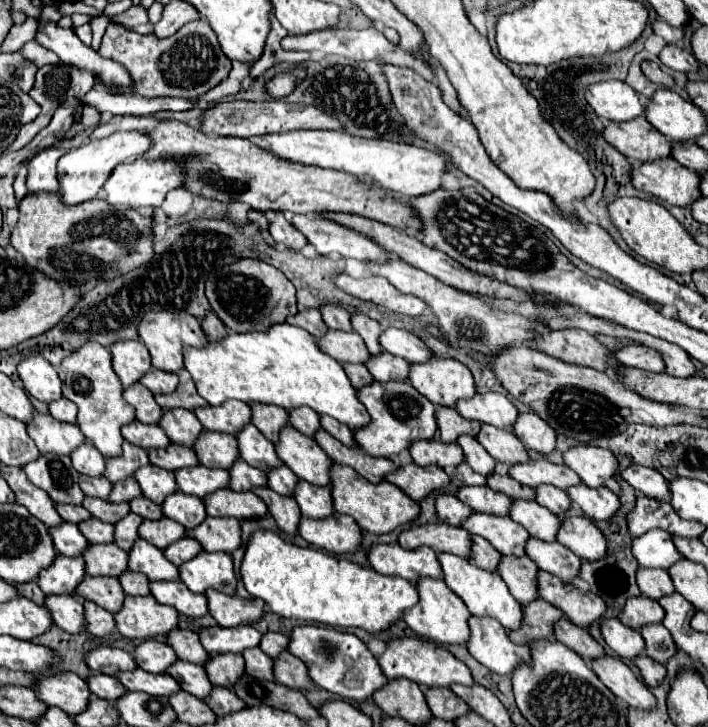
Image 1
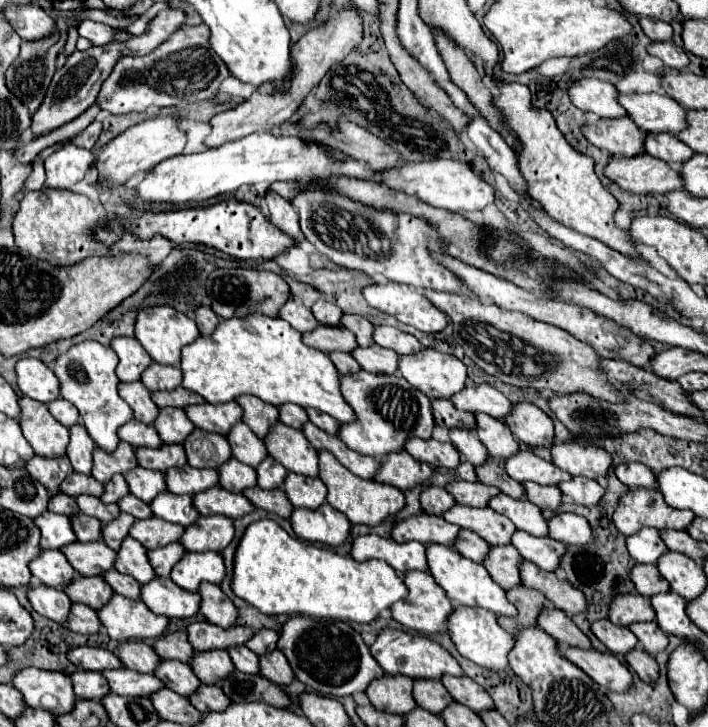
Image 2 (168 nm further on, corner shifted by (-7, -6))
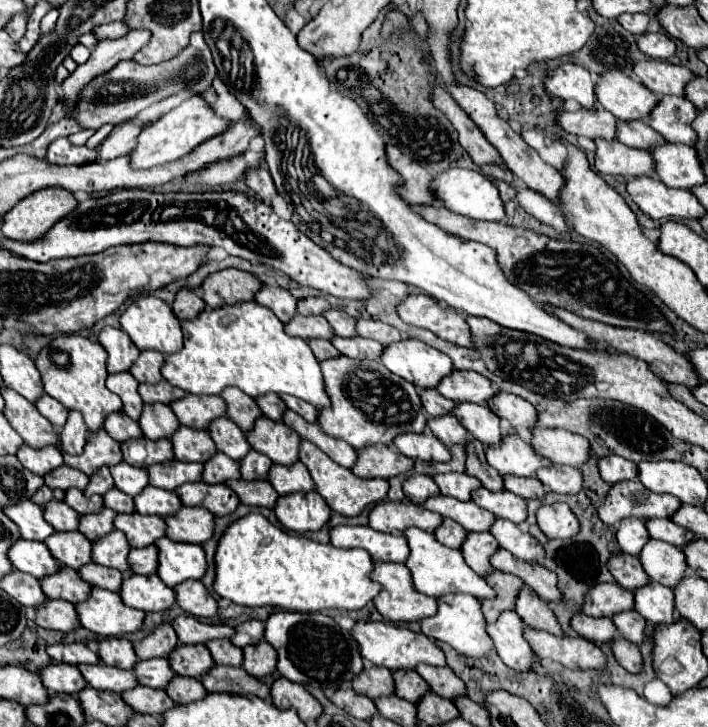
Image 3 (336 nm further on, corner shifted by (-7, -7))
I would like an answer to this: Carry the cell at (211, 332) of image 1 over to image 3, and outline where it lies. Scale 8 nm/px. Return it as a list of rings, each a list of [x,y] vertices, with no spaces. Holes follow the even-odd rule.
[[[182,289],[178,295],[176,295],[176,301],[172,305],[176,317],[180,321],[186,321],[186,319],[194,319],[202,313],[202,309],[206,309],[206,303],[190,289]]]

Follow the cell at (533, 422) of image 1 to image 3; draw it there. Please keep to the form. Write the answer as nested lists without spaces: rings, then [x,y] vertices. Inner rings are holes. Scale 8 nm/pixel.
[[[498,393],[496,397],[492,397],[488,401],[488,407],[500,417],[510,421],[512,427],[526,427],[526,429],[534,429],[538,423],[538,411],[534,409],[534,405],[530,405],[526,399],[512,395],[512,393]]]

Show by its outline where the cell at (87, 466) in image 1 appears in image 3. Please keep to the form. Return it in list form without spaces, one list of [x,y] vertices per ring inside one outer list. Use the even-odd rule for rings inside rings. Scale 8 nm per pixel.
[[[70,411],[68,421],[60,431],[62,451],[70,455],[80,455],[84,451],[86,437],[88,437],[88,429],[86,429],[86,423],[82,421],[82,415],[78,411]]]

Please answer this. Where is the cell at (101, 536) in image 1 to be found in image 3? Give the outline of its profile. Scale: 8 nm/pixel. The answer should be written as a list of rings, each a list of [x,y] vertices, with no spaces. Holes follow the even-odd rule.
[[[50,503],[44,507],[44,513],[46,513],[46,521],[50,521],[50,525],[54,525],[56,531],[78,531],[82,515],[70,509],[70,505]]]

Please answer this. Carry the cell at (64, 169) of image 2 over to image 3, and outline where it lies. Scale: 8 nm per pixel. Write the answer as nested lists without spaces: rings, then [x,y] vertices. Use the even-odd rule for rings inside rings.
[[[60,137],[50,143],[46,161],[50,165],[86,165],[96,159],[96,151],[88,147],[72,145],[66,137]]]

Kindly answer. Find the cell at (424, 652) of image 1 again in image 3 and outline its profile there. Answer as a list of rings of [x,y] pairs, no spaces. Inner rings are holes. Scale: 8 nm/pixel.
[[[356,623],[356,627],[352,629],[352,635],[356,637],[358,645],[362,647],[362,657],[366,663],[372,663],[376,667],[386,667],[386,669],[416,669],[416,665],[426,663],[426,665],[436,665],[436,667],[444,667],[446,665],[446,655],[442,653],[442,649],[428,639],[424,633],[414,633],[410,629],[398,627],[394,623]]]

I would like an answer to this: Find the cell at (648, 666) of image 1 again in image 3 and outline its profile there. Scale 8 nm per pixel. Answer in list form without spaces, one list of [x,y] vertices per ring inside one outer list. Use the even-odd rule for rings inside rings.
[[[616,637],[616,641],[612,641],[612,651],[614,651],[614,657],[618,659],[618,663],[630,671],[630,673],[640,673],[642,667],[644,667],[644,659],[640,655],[640,649],[638,645],[622,639],[622,637]]]

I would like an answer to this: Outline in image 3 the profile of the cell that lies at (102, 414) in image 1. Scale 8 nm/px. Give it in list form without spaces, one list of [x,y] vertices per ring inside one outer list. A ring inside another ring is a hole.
[[[60,335],[48,347],[44,347],[36,359],[36,367],[42,373],[44,391],[58,399],[64,407],[80,411],[90,431],[102,429],[110,413],[122,411],[122,401],[106,387],[106,359],[108,353],[98,341],[90,341],[80,335]]]

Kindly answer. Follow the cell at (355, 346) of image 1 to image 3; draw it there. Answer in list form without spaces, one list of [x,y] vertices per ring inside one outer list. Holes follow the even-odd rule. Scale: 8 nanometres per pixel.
[[[296,315],[290,323],[286,323],[286,333],[290,337],[302,337],[302,339],[328,339],[332,341],[334,329],[324,317],[304,317]]]

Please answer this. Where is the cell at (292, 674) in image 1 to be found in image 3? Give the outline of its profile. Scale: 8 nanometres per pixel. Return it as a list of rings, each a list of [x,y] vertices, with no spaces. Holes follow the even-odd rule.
[[[260,641],[258,645],[248,645],[244,649],[244,669],[262,679],[262,677],[268,677],[276,671],[276,665],[278,665],[278,653],[272,645],[268,645],[266,641]]]

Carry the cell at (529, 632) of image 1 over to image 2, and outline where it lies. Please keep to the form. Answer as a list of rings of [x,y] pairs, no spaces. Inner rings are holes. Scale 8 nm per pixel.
[[[520,584],[518,588],[510,588],[506,596],[518,608],[518,616],[498,616],[498,624],[510,634],[516,634],[516,628],[520,626],[536,626],[538,612],[546,604],[546,596],[542,596],[542,592],[538,590],[526,588],[524,584]]]

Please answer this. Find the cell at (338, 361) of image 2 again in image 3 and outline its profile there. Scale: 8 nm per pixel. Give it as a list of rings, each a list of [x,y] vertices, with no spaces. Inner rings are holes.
[[[308,341],[310,343],[310,349],[314,351],[314,355],[320,359],[320,361],[328,361],[328,359],[336,359],[340,357],[338,349],[334,349],[334,345],[330,341]]]

